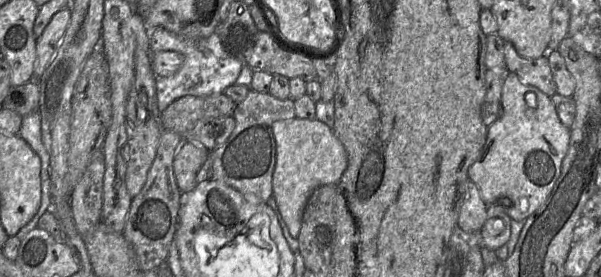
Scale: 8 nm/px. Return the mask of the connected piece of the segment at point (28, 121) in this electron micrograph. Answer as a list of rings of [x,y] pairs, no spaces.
[[[33,111],[22,118],[19,135],[25,140],[41,161],[41,204],[34,217],[17,233],[20,241],[33,229],[37,228],[40,217],[51,209],[50,194],[50,160],[41,138],[41,121],[39,111]]]

